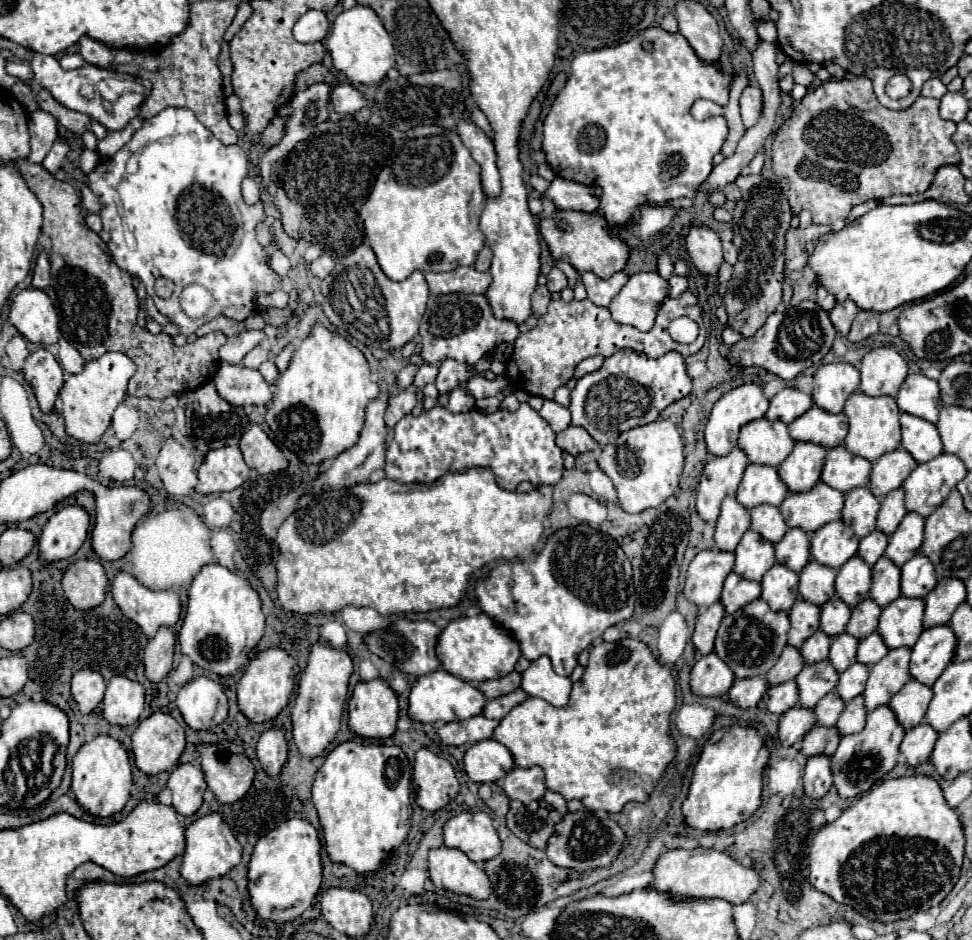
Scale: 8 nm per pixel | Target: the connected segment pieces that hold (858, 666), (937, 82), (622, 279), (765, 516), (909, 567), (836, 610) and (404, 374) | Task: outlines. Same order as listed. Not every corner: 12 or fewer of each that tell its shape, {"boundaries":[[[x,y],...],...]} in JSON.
{"boundaries":[[[853,662],[839,674],[837,692],[847,702],[865,690],[869,666]],[[941,78],[923,84],[921,96],[943,98],[947,92]],[[623,270],[607,280],[593,272],[583,274],[587,298],[607,306],[627,284]],[[771,504],[751,510],[751,530],[779,542],[789,526]],[[927,556],[901,566],[901,594],[925,598],[937,584]],[[839,596],[821,606],[821,630],[843,634],[851,608]],[[407,366],[399,372],[397,384],[411,388],[417,366]]]}

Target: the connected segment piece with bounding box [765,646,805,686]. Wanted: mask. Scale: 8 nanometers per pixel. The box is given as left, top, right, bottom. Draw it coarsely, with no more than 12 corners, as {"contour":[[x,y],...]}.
{"contour":[[787,646],[767,672],[767,684],[789,682],[805,660],[799,648]]}

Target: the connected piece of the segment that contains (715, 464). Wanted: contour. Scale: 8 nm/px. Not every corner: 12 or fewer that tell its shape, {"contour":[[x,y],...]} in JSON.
{"contour":[[739,446],[713,456],[697,488],[697,512],[713,522],[749,460]]}

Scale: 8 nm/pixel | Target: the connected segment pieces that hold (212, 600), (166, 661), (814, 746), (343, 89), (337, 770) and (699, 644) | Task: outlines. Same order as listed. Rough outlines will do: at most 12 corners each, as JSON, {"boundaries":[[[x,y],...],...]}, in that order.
{"boundaries":[[[241,570],[193,578],[181,652],[229,676],[265,630]],[[161,626],[145,648],[145,674],[163,680],[173,664],[175,630]],[[811,728],[803,738],[805,756],[833,754],[841,736],[833,728]],[[339,84],[331,92],[333,110],[353,114],[367,104],[351,84]],[[341,742],[315,776],[327,854],[375,872],[411,826],[399,746]],[[721,602],[705,608],[695,624],[693,644],[701,654],[713,650],[725,616]]]}

